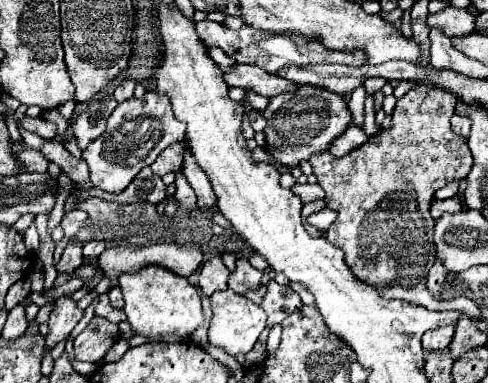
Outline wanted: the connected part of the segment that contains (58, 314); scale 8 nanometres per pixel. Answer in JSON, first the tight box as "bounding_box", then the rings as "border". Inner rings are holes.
{"bounding_box":[45,295,83,349],"border":[[[71,295],[57,297],[55,299],[55,309],[51,311],[51,317],[47,321],[51,331],[45,337],[45,349],[51,349],[61,339],[67,339],[81,317],[83,317],[83,311],[77,307],[77,301]]]}

